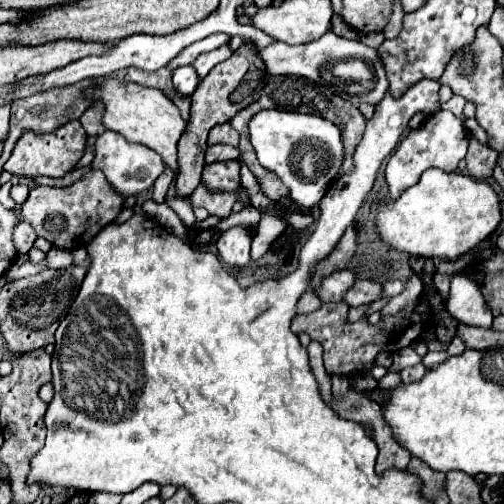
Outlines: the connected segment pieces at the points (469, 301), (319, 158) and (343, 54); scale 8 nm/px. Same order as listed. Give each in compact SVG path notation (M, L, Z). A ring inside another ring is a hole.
M455 272L449 284L449 298L447 298L449 314L465 324L489 328L493 322L493 314L471 274Z
M261 110L249 120L249 136L261 166L281 178L301 214L311 214L311 208L319 204L329 182L337 176L337 170L341 170L343 146L337 126L309 114Z
M333 32L325 34L325 38L301 46L291 46L285 42L273 42L271 46L259 50L267 72L269 74L285 74L285 76L303 76L311 82L317 82L333 94L353 102L355 106L369 102L377 104L385 90L389 88L389 80L385 74L385 66L379 58L379 52L375 48L365 46L363 42L355 40L345 40Z

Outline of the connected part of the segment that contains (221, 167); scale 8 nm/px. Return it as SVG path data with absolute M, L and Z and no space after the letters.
M239 160L205 164L203 176L201 176L201 184L207 186L211 192L235 194L239 202L249 206L251 198L247 196L247 188L243 188L241 182L239 182L239 170L241 170L241 162Z

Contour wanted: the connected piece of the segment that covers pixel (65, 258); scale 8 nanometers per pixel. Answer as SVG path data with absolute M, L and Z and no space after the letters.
M51 248L47 252L47 266L49 268L69 268L73 262L73 256L69 250L57 250L57 248Z

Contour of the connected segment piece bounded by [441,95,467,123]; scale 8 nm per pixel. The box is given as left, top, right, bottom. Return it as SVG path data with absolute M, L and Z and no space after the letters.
M453 95L450 100L441 105L441 109L451 111L464 123L466 121L466 118L463 115L463 109L466 102L467 101L462 96Z

